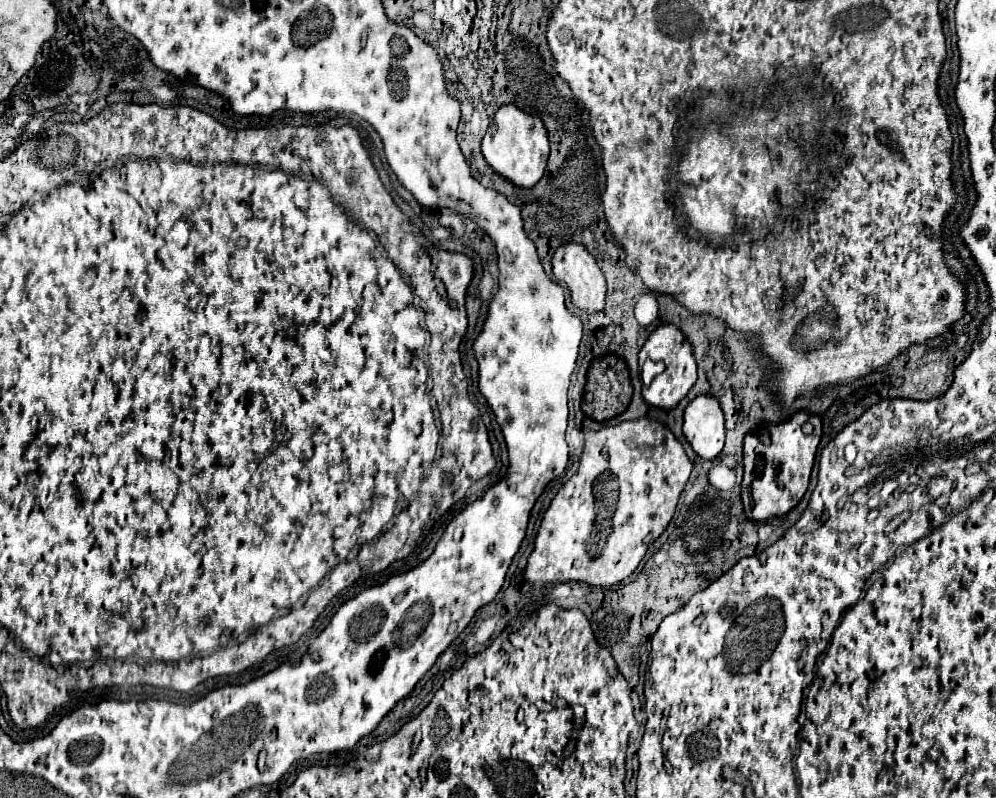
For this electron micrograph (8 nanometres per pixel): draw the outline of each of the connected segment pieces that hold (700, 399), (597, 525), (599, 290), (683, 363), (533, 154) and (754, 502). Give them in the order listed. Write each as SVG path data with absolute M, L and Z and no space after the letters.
M701 394L687 404L683 434L693 446L695 454L703 460L713 460L721 452L725 428L723 410L717 398L711 394Z
M639 418L639 420L629 420L629 422L621 422L621 424L615 424L615 426L601 428L597 432L589 430L585 434L585 448L583 448L583 454L581 454L577 474L567 480L567 484L557 492L557 496L551 500L551 506L543 514L543 520L541 520L541 526L539 526L539 532L537 532L537 538L535 538L535 548L533 548L533 552L527 560L524 572L525 581L536 586L559 584L559 582L585 582L589 586L613 586L613 584L621 582L639 566L639 562L643 560L649 544L655 542L663 534L663 530L667 528L669 520L673 518L677 500L679 500L679 496L681 496L681 492L683 492L683 488L689 480L689 474L691 474L691 460L687 458L681 442L673 436L673 432L665 424L661 424L657 420Z
M563 244L553 254L553 276L569 288L571 302L587 312L605 306L605 276L583 244Z
M661 324L651 332L651 336L643 344L639 356L647 356L655 362L661 360L665 364L665 372L659 374L643 390L645 402L651 404L651 406L659 406L659 408L675 408L679 404L679 400L689 392L689 388L697 380L697 364L695 364L695 358L693 358L693 346L687 342L685 334L675 324Z
M503 104L495 112L493 126L487 130L481 148L483 148L483 156L489 162L489 166L503 178L511 180L515 186L531 188L545 174L545 164L549 156L547 130L539 118L525 114L515 104Z
M797 410L789 420L779 424L765 426L771 442L765 444L761 440L761 432L753 430L743 440L743 508L749 520L761 522L773 516L787 514L793 506L799 504L809 486L809 476L813 470L817 446L823 436L823 424L817 414L809 414L805 410Z

